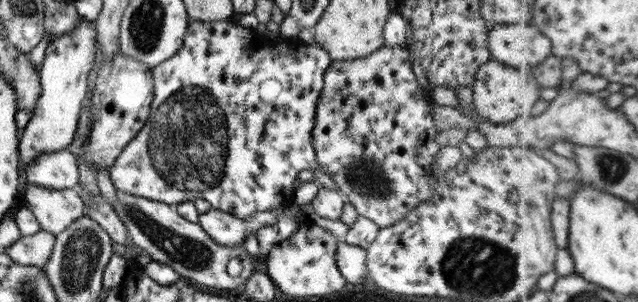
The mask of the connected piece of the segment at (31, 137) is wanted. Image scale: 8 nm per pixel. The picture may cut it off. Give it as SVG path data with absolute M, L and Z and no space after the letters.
M82 20L70 33L50 41L45 50L43 65L39 70L42 92L19 141L19 153L26 167L42 153L67 150L69 143L74 141L82 105L89 96L88 73L96 61L98 41L97 29L93 22Z

